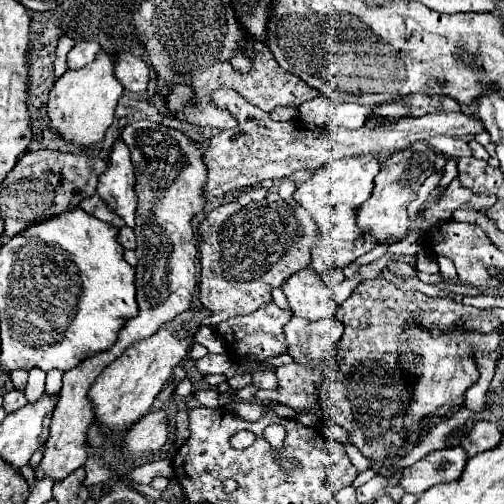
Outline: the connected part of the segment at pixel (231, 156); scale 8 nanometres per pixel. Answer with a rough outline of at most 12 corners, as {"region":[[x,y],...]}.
{"region":[[212,90],[236,128],[204,150],[204,196],[426,136],[476,136],[440,112],[378,128],[274,122],[234,90]]}

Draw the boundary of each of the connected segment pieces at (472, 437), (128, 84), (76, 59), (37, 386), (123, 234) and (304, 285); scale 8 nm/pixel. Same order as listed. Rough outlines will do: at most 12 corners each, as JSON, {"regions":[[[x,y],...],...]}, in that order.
{"regions":[[[482,420],[460,438],[468,456],[496,448],[498,426]],[[130,52],[114,54],[114,76],[132,92],[148,86],[148,66]],[[80,42],[68,52],[70,70],[90,64],[100,46],[96,42]],[[40,368],[30,370],[24,390],[28,402],[44,394],[46,374]],[[130,226],[118,232],[122,248],[136,250],[136,236]],[[306,268],[282,288],[294,316],[334,318],[338,304]]]}

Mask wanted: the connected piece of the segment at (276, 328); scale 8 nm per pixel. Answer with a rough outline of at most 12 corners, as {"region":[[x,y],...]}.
{"region":[[274,302],[216,326],[232,362],[286,354],[288,310]]}

